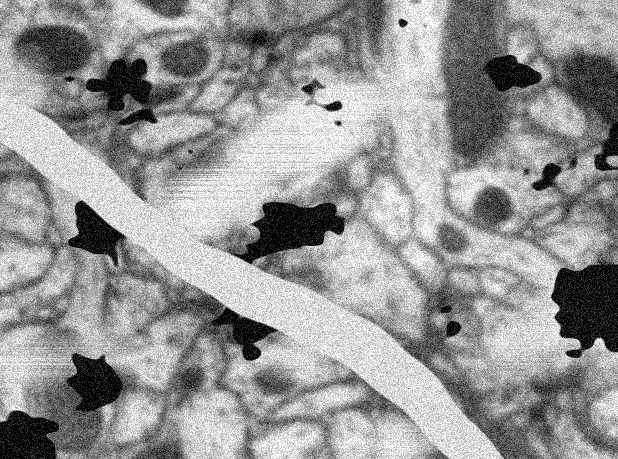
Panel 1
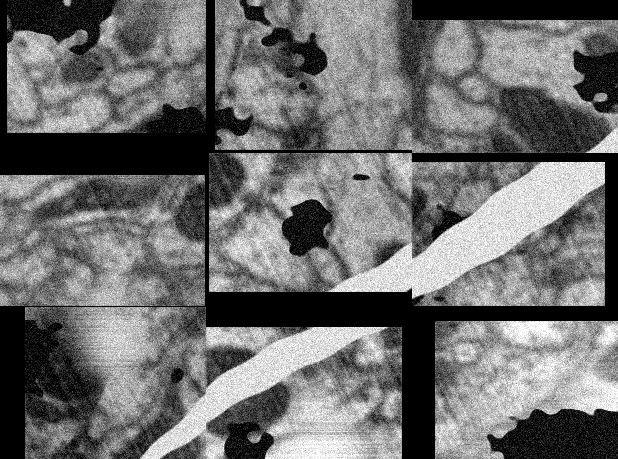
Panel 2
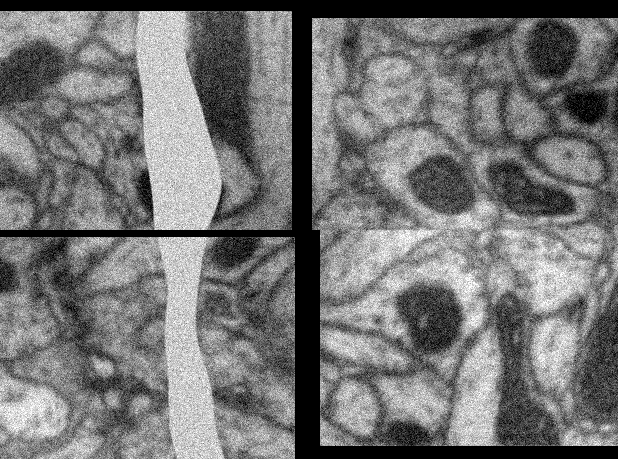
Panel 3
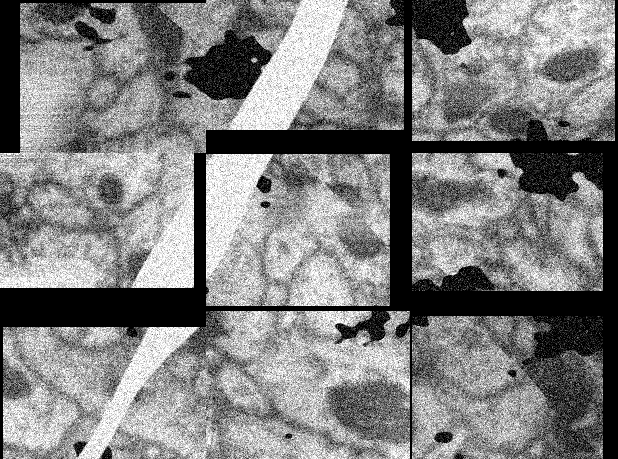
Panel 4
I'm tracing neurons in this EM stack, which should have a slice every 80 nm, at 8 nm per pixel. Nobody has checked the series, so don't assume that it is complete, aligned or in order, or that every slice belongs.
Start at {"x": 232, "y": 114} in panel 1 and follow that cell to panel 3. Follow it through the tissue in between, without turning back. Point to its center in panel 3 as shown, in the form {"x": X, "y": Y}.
{"x": 487, "y": 113}

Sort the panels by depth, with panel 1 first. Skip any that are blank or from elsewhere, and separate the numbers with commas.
1, 3, 2, 4

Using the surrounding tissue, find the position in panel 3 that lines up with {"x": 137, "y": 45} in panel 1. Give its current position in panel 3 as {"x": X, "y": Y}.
{"x": 608, "y": 30}

